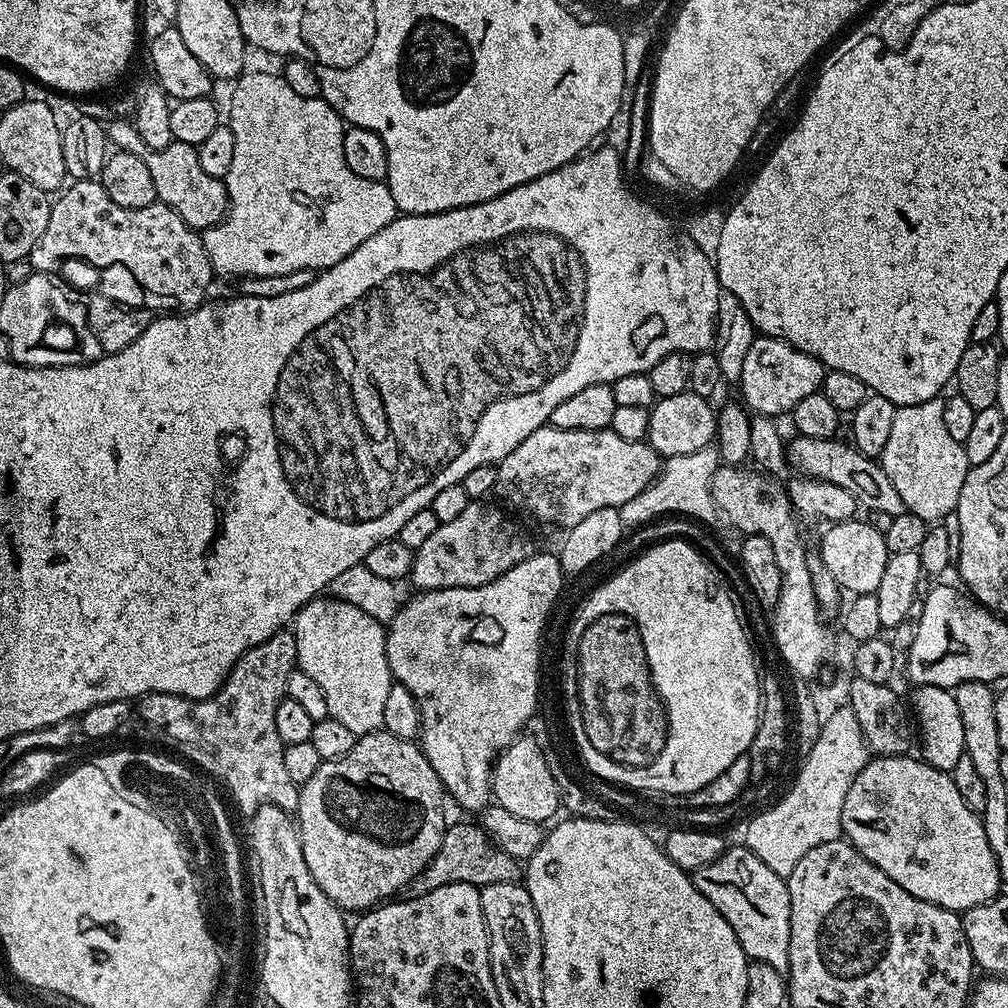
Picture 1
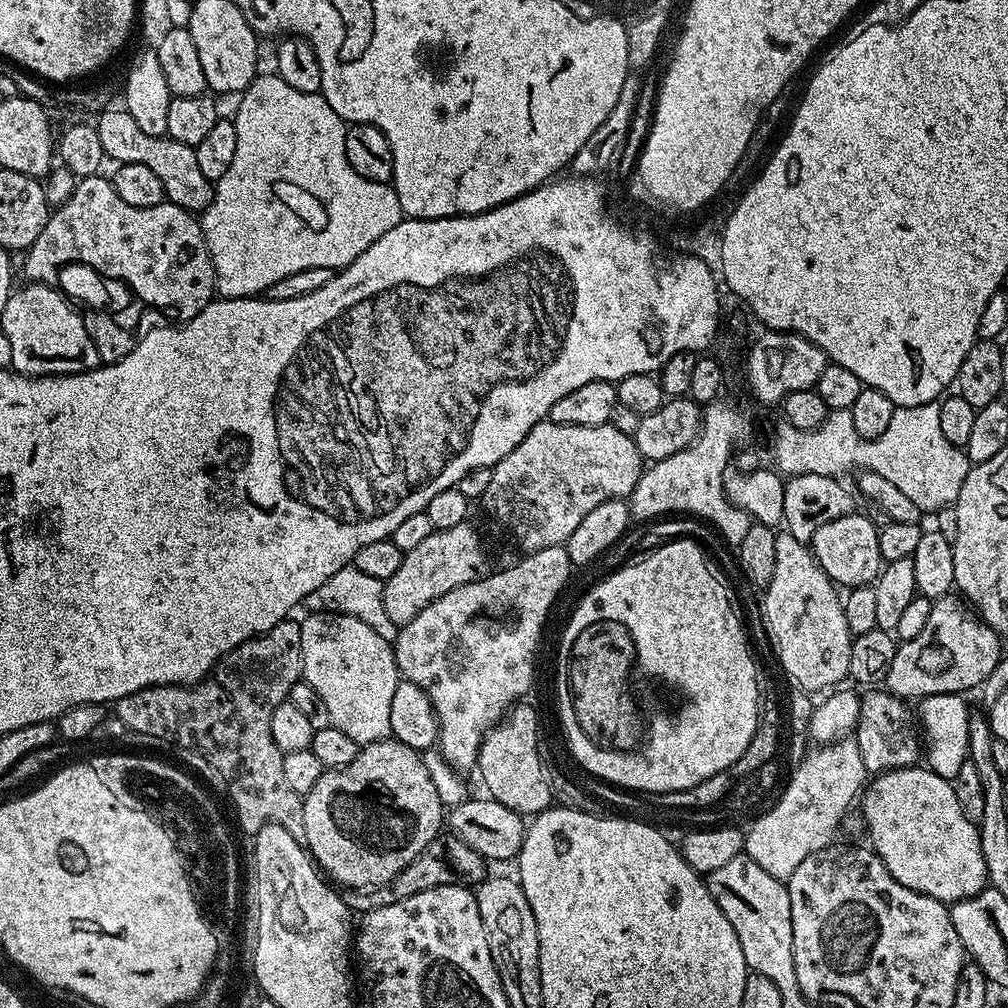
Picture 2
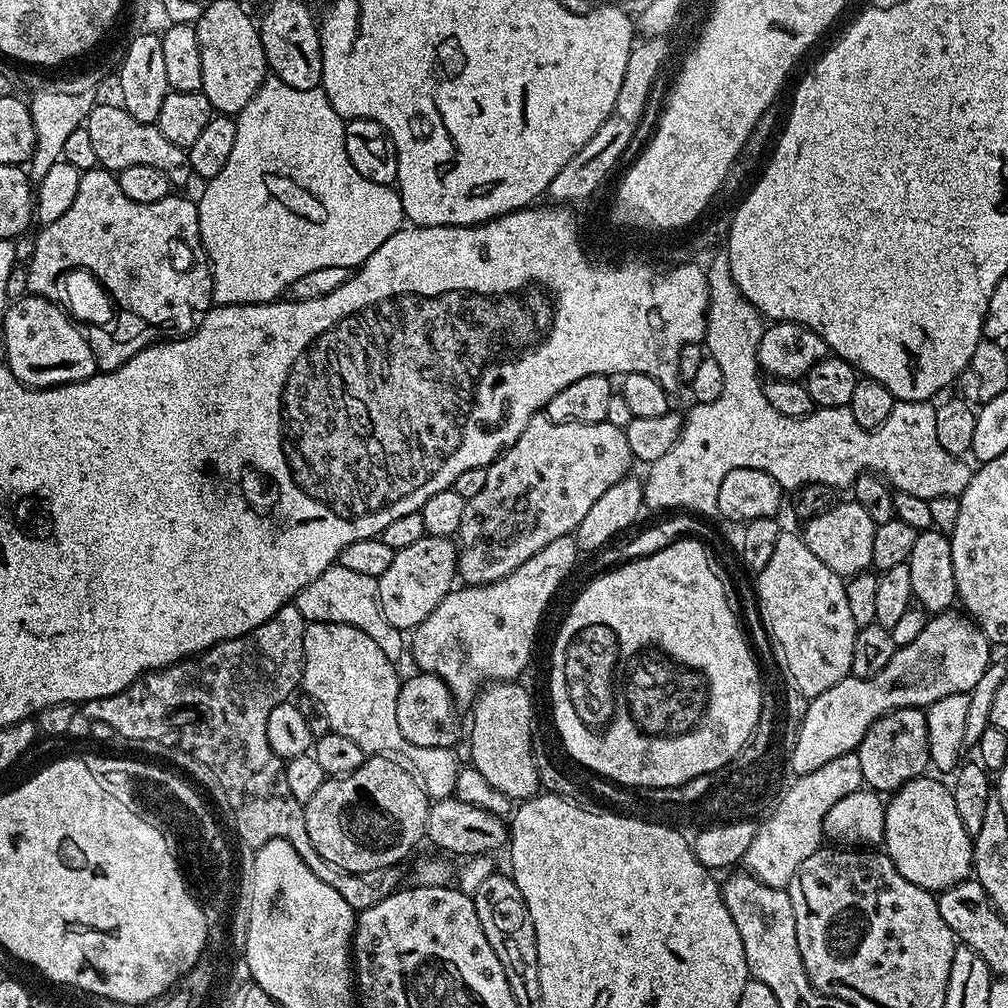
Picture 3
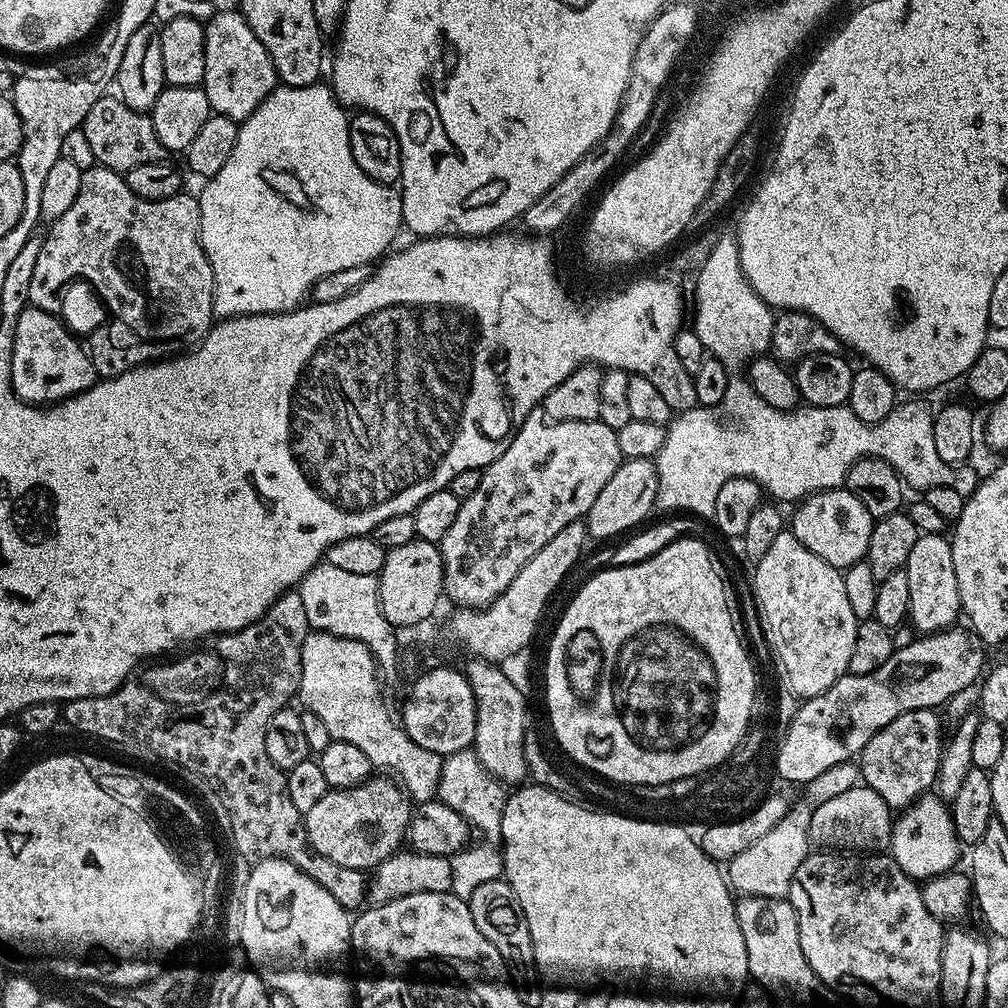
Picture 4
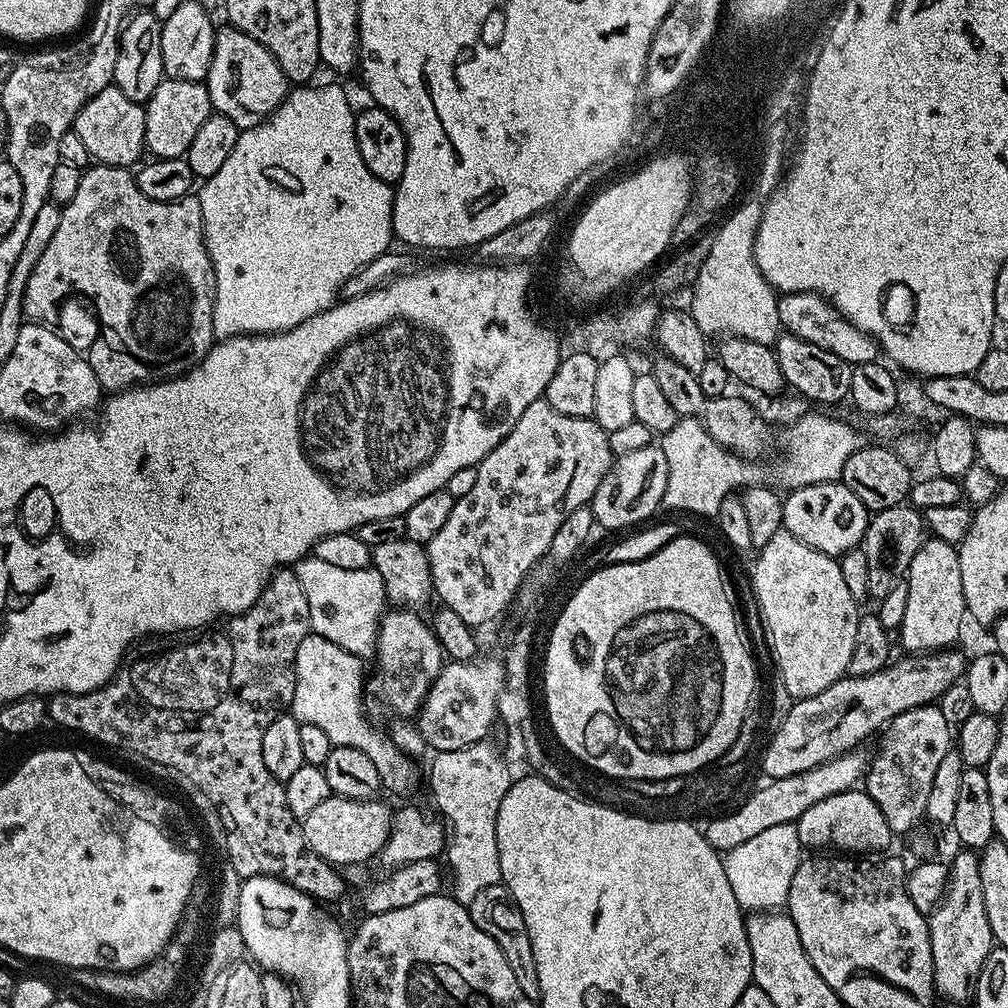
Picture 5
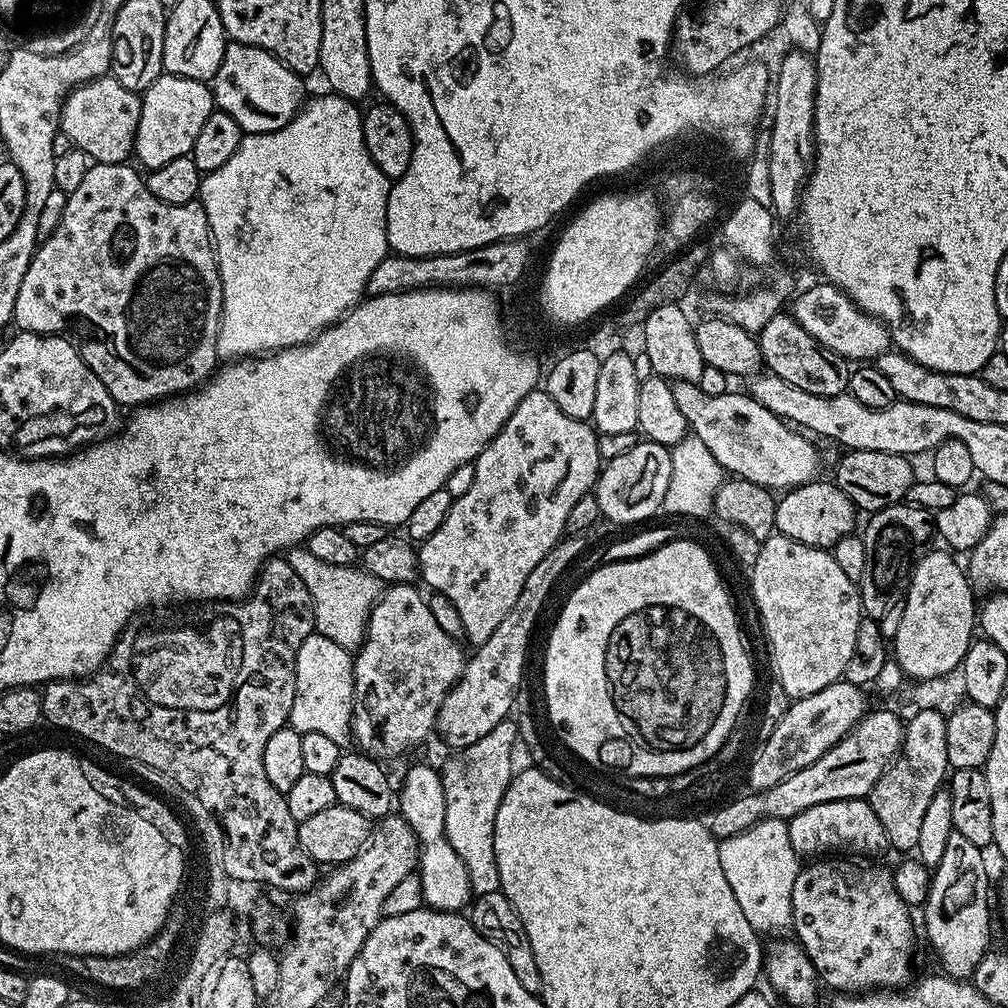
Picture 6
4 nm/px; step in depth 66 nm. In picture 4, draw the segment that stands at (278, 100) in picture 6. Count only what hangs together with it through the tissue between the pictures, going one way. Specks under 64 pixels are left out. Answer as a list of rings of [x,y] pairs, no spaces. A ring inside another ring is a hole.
[[[238,10],[214,12],[204,24],[204,45],[206,70],[202,87],[213,113],[243,122],[278,86],[274,62],[270,62],[266,46],[258,42],[258,34],[250,30],[250,22]]]

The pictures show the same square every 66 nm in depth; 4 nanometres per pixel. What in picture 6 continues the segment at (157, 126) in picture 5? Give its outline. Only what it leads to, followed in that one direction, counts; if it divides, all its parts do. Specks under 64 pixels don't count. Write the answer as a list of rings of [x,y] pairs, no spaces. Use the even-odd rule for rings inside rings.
[[[160,75],[140,98],[135,159],[140,159],[145,169],[151,170],[166,166],[166,162],[174,162],[174,158],[189,155],[206,118],[210,118],[213,110],[212,90],[205,81]]]

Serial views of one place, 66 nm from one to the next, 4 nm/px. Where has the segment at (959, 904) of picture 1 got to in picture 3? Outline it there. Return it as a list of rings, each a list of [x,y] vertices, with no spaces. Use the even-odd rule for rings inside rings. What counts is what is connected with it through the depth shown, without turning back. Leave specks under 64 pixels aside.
[[[925,774],[914,778],[891,793],[884,805],[882,848],[902,878],[939,894],[973,875],[972,836],[966,826],[962,826],[962,818],[958,818],[951,787],[945,781],[943,784],[930,777]]]

